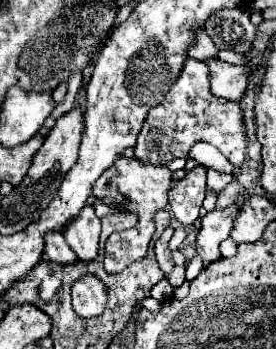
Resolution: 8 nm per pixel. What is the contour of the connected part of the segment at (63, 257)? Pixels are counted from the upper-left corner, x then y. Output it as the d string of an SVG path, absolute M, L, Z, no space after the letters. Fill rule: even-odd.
M49 233L47 235L47 249L45 255L49 261L59 263L59 265L69 265L77 261L77 255L73 253L73 249L65 243L65 237L61 233Z

